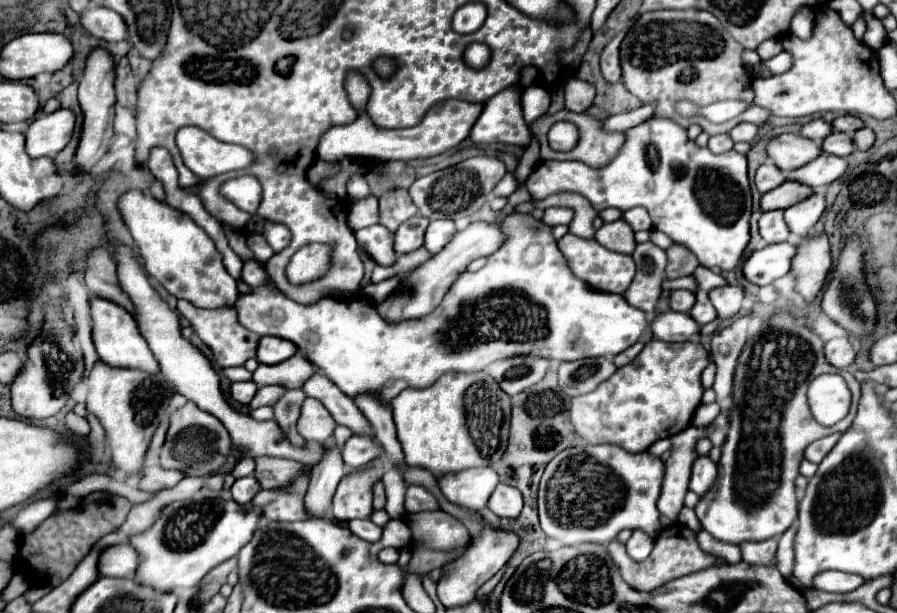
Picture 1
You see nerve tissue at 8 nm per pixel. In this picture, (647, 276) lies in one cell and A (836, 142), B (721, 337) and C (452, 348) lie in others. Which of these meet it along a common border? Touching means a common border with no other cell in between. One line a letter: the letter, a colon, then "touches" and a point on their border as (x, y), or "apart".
A: apart
B: apart
C: touches (634, 307)

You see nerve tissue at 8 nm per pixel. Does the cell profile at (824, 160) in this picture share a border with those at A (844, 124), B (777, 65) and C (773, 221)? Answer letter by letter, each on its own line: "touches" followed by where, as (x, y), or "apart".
A: apart
B: apart
C: apart

